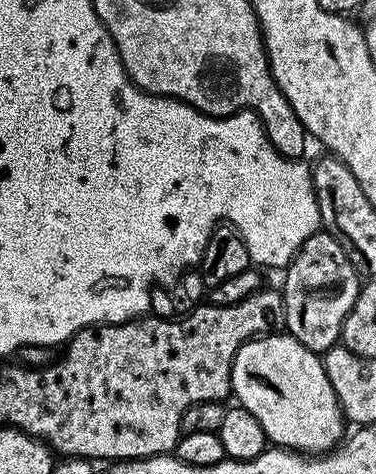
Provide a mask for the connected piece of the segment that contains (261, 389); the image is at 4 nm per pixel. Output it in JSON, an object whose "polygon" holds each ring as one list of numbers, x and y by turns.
{"polygon":[[286,332,252,338,241,347,231,369,231,393,238,405,244,406,246,410,253,412,253,416,257,416,272,447,322,456,335,449,345,437,343,410,339,407,337,392,333,392,333,384,329,384,322,357,305,348,305,344,301,344]]}

